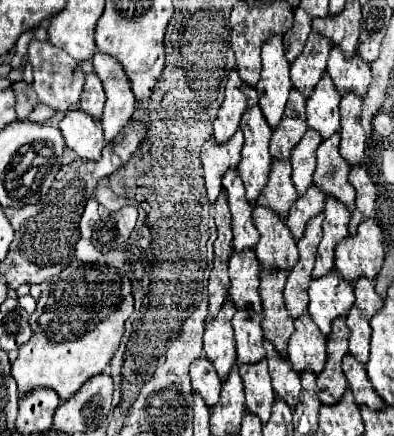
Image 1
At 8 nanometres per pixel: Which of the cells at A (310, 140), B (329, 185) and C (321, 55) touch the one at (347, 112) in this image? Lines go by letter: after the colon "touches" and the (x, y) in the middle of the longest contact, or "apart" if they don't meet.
A: apart
B: touches (340, 152)
C: apart

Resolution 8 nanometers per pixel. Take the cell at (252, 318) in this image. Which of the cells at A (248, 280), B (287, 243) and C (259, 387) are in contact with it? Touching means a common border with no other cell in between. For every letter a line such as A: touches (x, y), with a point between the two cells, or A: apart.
A: touches (249, 310)
B: apart
C: touches (251, 363)

